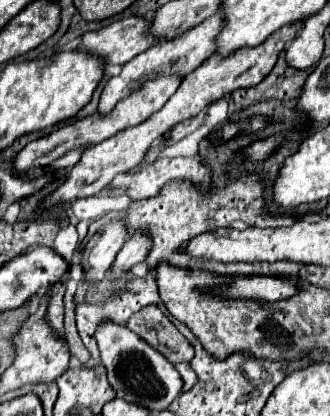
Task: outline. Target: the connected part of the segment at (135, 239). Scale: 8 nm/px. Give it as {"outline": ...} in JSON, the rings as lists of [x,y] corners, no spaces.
{"outline":[[[135,232],[129,240],[127,240],[127,244],[121,248],[121,252],[117,254],[117,258],[115,258],[115,266],[113,266],[113,276],[121,276],[123,272],[125,272],[125,268],[123,266],[133,266],[133,264],[137,264],[137,262],[143,262],[145,258],[147,258],[147,254],[151,252],[151,248],[153,248],[153,240],[151,240],[151,236],[145,236],[145,232]]]}

